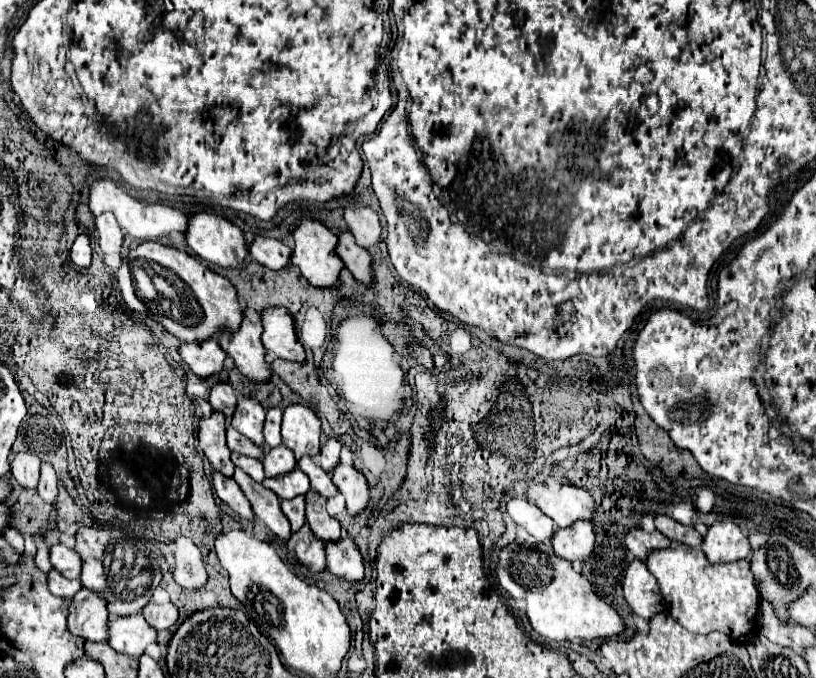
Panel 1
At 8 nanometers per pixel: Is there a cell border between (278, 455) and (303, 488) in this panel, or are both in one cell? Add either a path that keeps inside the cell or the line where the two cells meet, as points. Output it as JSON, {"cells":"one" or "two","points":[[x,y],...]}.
{"cells":"two","points":[[266,477],[274,478],[275,476],[282,476],[285,475],[287,472],[292,472],[293,468],[297,467]]}

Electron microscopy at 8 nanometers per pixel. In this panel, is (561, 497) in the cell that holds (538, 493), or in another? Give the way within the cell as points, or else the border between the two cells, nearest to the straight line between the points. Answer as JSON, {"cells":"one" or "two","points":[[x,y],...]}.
{"cells":"one","points":[[550,496]]}

